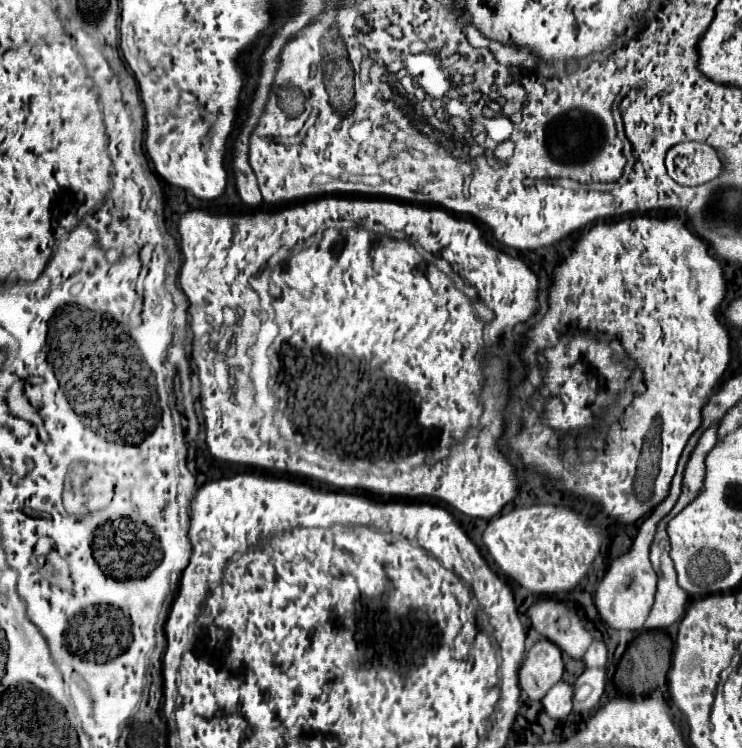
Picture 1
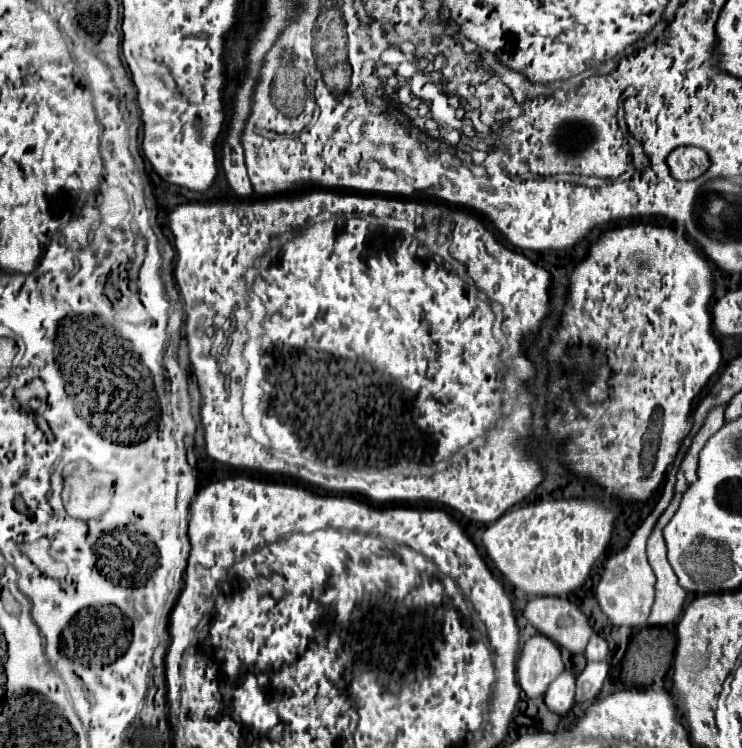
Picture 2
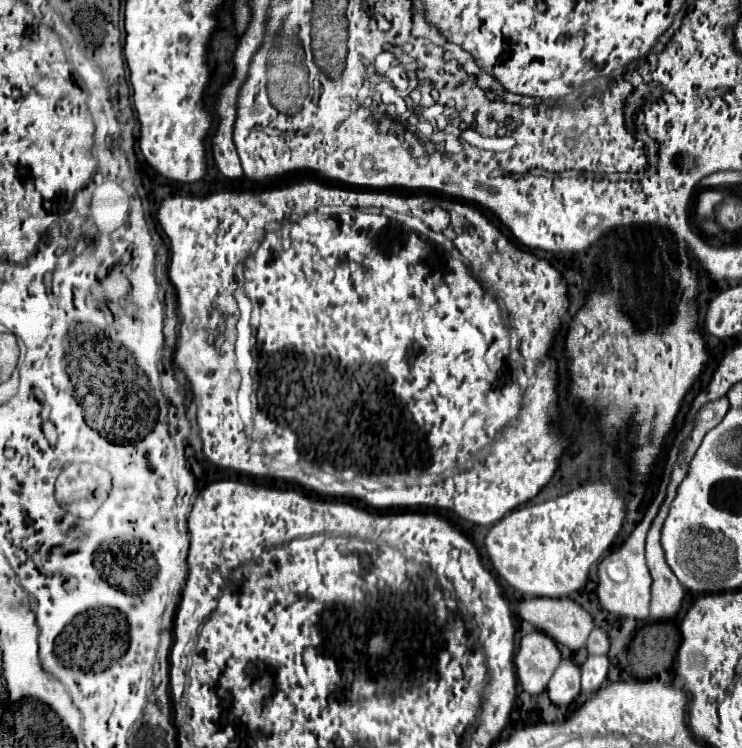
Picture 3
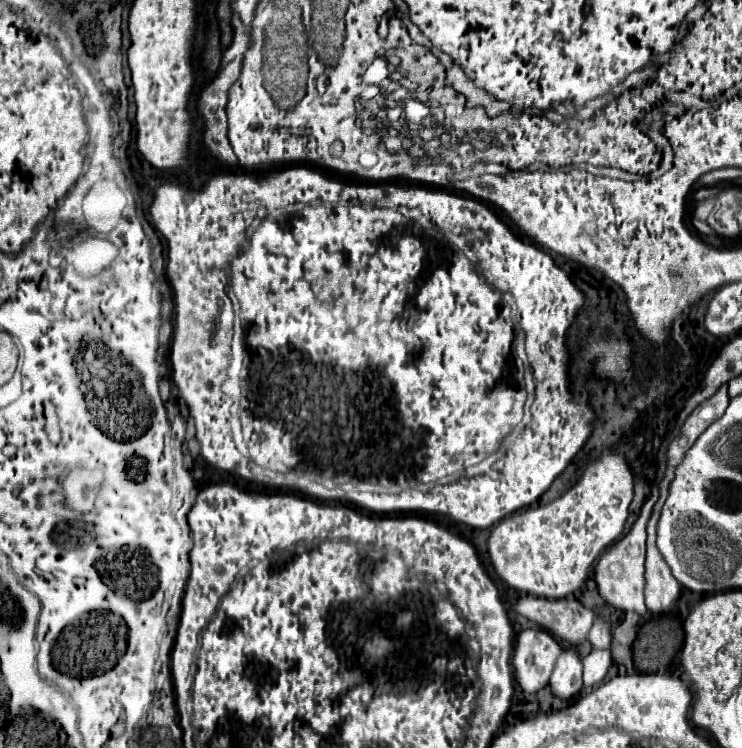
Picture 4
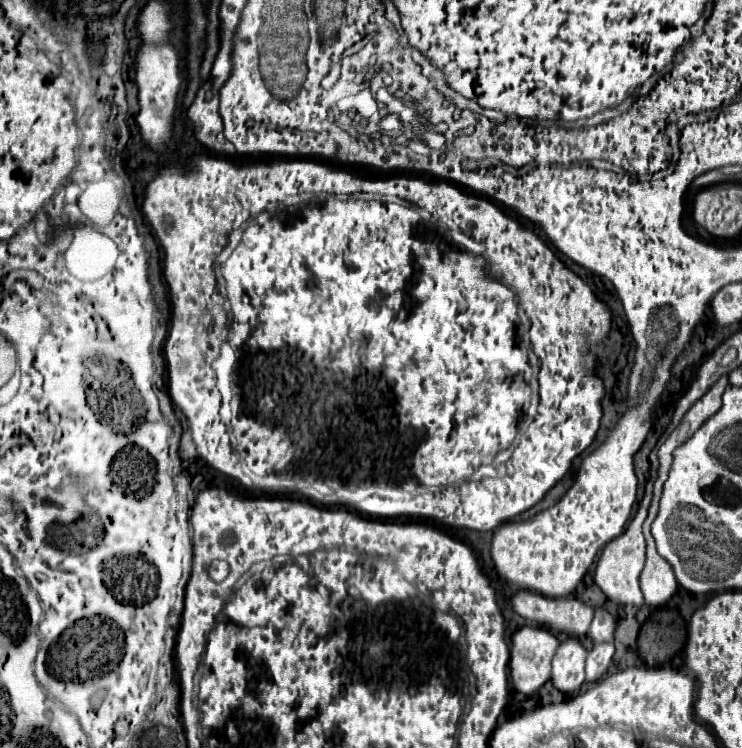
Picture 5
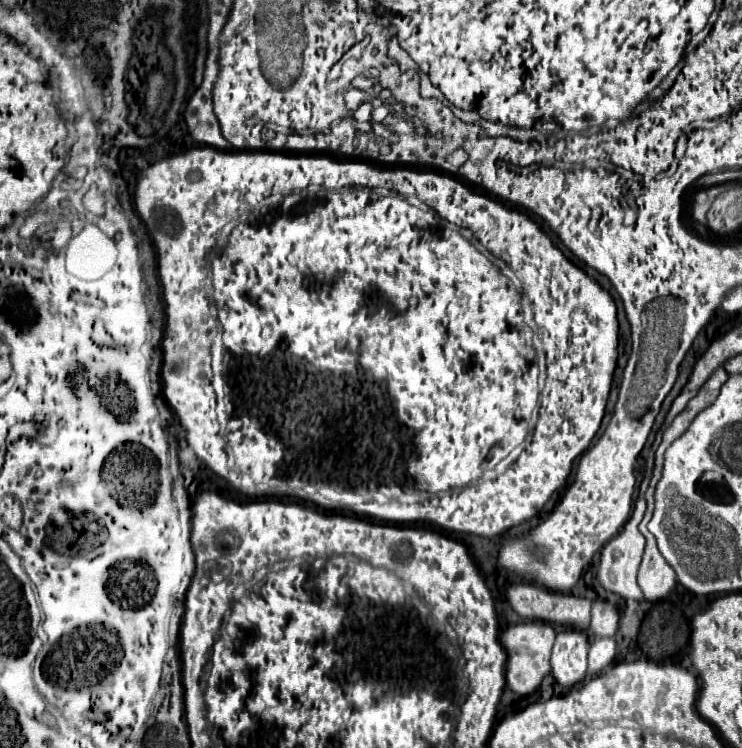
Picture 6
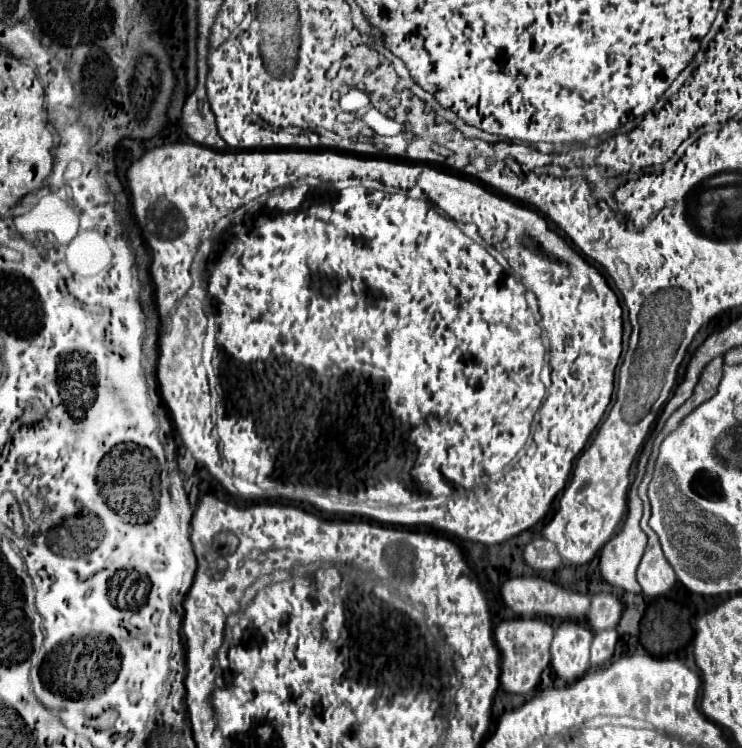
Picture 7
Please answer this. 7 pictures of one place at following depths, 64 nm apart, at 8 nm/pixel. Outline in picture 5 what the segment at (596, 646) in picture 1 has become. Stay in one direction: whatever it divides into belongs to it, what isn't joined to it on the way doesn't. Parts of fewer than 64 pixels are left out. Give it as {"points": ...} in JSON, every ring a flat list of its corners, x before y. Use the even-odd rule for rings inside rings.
{"points":[[596,608,588,636,592,636,594,642,610,642,614,638,614,630,616,618,606,608]]}

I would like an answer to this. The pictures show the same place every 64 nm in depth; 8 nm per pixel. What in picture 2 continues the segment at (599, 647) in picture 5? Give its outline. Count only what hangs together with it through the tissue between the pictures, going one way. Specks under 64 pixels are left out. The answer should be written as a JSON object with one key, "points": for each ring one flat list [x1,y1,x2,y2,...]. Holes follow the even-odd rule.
{"points":[[602,660,602,662,588,662,586,668,582,670,582,674,576,680,576,686,578,686,576,702,592,700,600,692,606,674,608,674,606,660]]}

